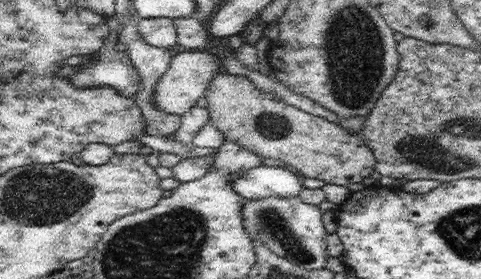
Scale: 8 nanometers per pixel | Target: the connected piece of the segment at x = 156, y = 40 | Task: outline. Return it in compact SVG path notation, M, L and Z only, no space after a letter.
M165 16L139 18L138 31L143 39L152 46L172 49L178 44L176 28L172 18Z

